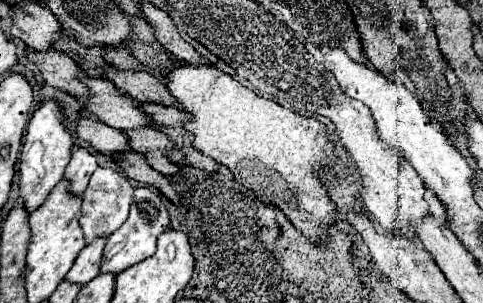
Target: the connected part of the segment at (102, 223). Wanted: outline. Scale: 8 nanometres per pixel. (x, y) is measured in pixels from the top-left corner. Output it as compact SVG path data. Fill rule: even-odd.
M98 168L92 174L88 188L82 196L80 226L82 226L86 244L94 242L96 238L108 238L112 232L116 232L126 222L132 202L134 202L134 188L130 186L130 182L110 168Z

